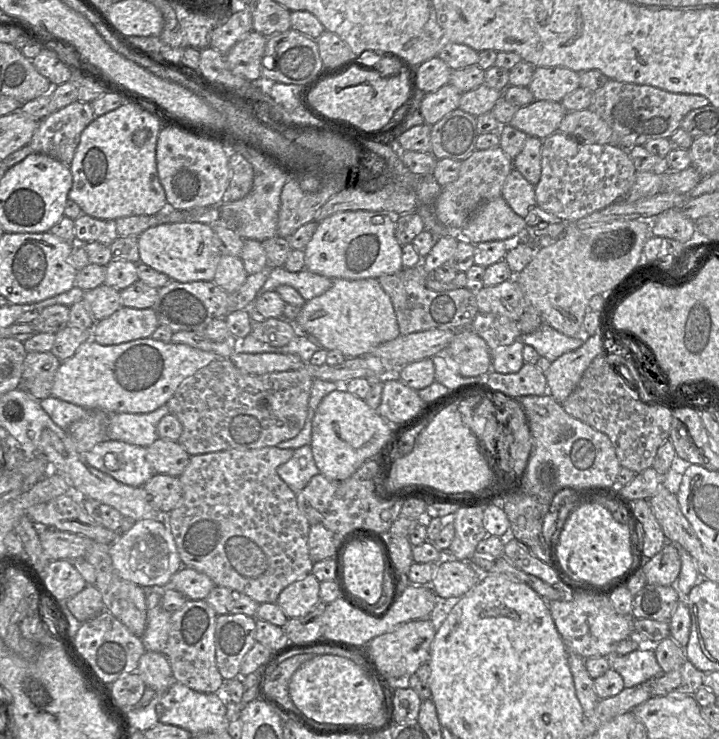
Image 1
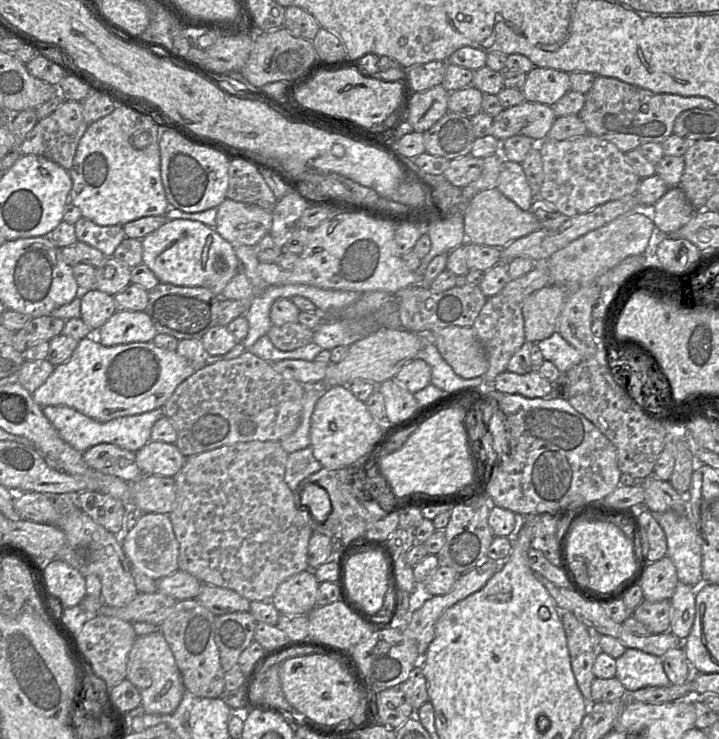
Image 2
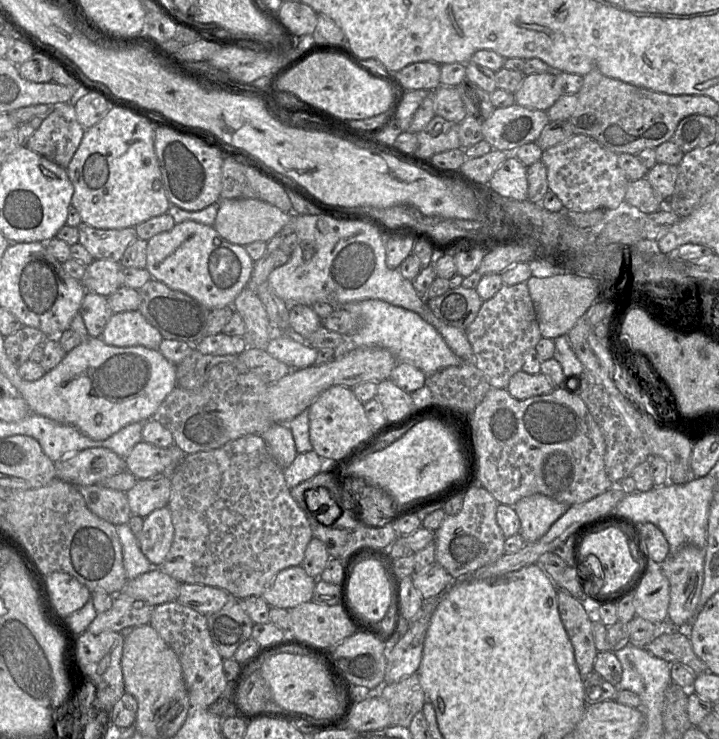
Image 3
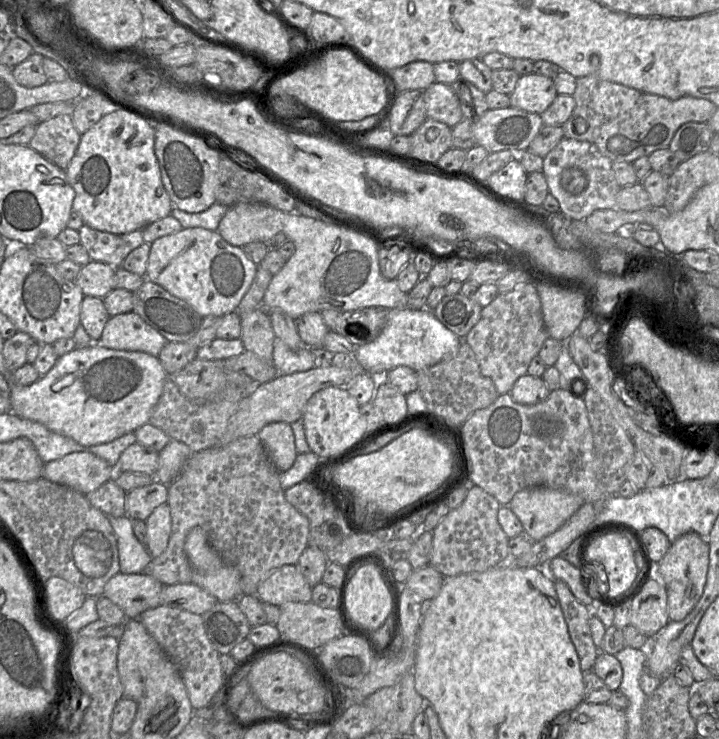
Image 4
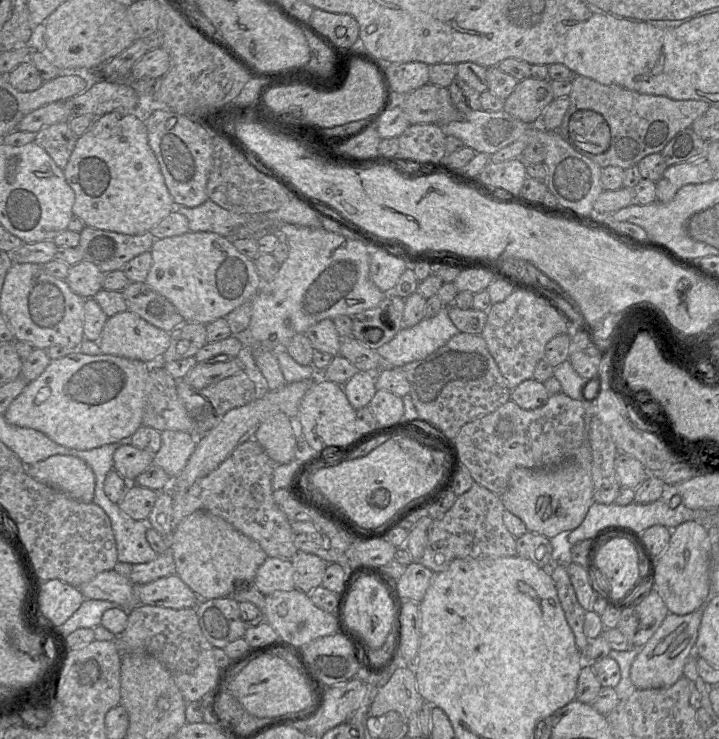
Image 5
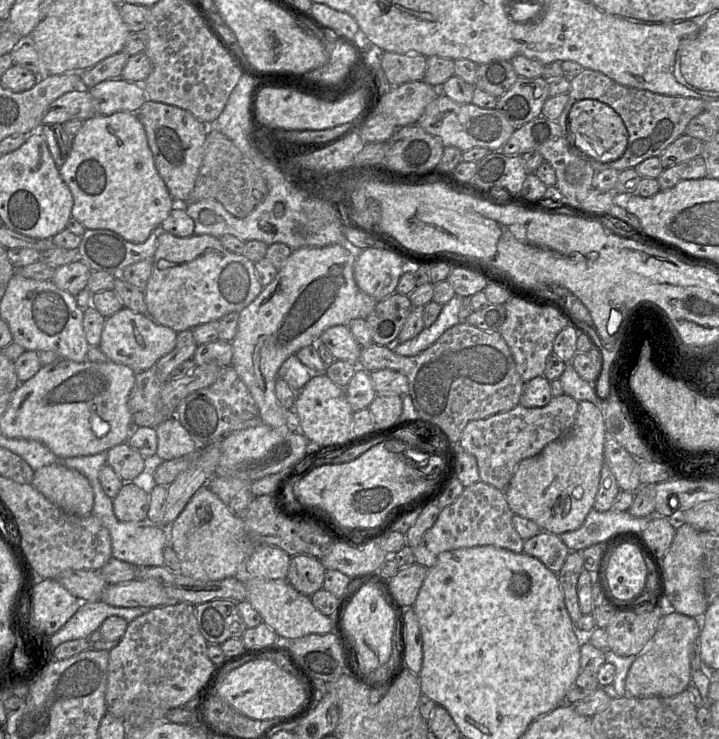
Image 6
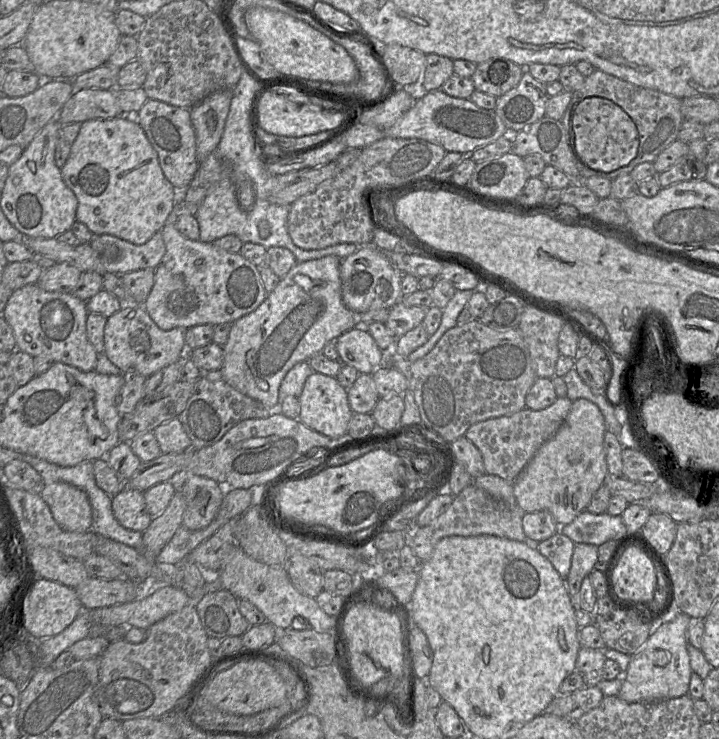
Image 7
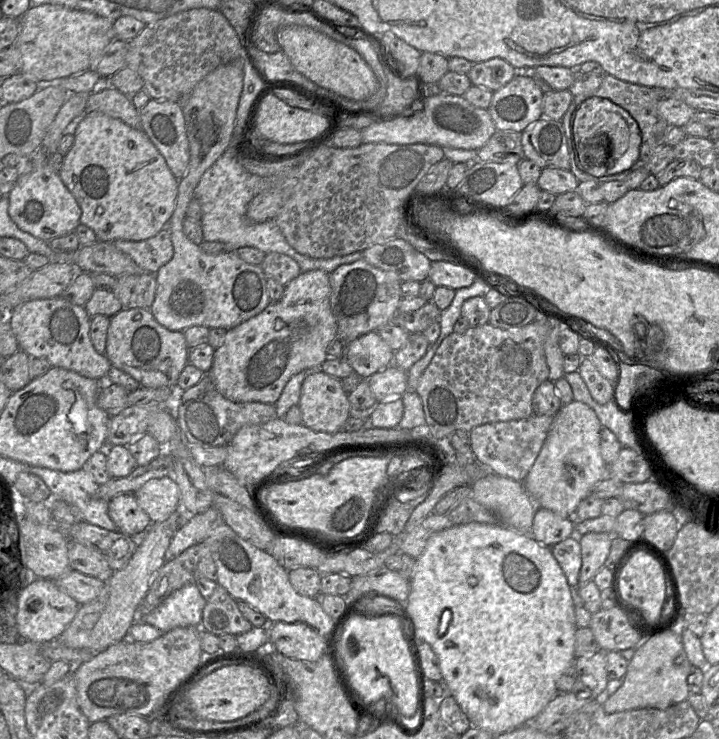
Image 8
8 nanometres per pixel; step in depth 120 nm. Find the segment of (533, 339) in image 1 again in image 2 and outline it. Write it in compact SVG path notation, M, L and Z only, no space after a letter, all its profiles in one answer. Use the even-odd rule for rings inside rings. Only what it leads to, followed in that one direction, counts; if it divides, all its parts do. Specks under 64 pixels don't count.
M558 331L547 339L533 343L537 343L544 360L552 362L560 373L566 373L583 361L583 355L568 343Z

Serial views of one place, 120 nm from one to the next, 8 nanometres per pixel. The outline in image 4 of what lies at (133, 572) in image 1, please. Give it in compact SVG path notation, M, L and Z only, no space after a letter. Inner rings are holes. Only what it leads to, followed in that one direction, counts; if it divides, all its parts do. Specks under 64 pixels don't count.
M167 502L155 508L145 523L146 549L153 559L165 551L171 533L170 508Z

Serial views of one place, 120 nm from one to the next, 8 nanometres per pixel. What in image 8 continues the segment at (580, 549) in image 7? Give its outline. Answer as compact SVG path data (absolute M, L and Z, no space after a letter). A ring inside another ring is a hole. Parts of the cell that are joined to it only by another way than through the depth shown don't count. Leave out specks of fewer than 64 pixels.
M595 532L578 535L582 559L579 584L593 580L595 574L604 567L610 552L612 536L608 533Z

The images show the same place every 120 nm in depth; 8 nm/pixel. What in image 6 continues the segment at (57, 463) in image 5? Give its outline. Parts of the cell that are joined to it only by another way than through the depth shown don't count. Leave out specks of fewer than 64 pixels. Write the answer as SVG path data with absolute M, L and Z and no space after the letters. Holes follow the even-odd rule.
M59 464L34 471L33 487L63 511L80 517L92 514L94 492L80 472Z

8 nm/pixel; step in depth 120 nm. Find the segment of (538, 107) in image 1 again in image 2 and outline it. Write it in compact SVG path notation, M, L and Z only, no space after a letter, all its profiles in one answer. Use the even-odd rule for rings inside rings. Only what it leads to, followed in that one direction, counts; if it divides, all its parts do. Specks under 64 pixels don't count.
M525 100L494 117L492 135L500 141L524 135L540 143L547 139L555 119L551 106Z

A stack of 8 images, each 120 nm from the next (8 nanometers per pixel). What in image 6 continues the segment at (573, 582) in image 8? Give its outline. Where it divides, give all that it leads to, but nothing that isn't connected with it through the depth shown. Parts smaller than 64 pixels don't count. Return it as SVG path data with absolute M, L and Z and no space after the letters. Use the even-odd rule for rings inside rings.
M541 531L536 536L524 540L523 553L537 558L557 574L563 567L570 550L558 535Z

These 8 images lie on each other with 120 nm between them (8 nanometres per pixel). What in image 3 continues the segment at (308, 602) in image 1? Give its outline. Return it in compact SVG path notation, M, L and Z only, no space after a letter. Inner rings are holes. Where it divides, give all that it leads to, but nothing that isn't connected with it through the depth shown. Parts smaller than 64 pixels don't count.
M301 565L282 569L266 587L261 597L270 607L291 609L301 603L312 600L316 579L309 576Z

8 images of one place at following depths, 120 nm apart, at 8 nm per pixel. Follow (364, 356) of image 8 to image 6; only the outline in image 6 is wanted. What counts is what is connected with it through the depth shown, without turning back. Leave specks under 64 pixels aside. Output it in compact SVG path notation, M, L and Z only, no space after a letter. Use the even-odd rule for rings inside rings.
M336 325L326 329L319 337L336 360L356 363L362 347L356 341L347 325Z

